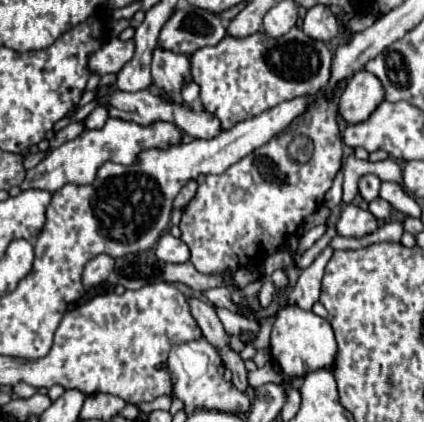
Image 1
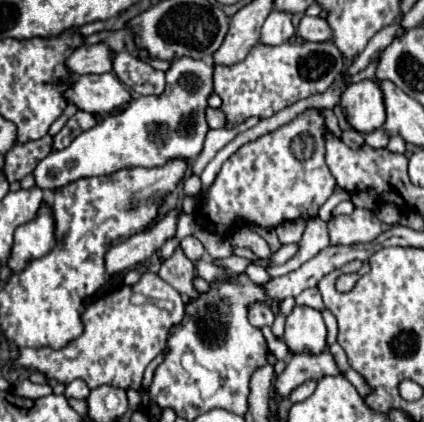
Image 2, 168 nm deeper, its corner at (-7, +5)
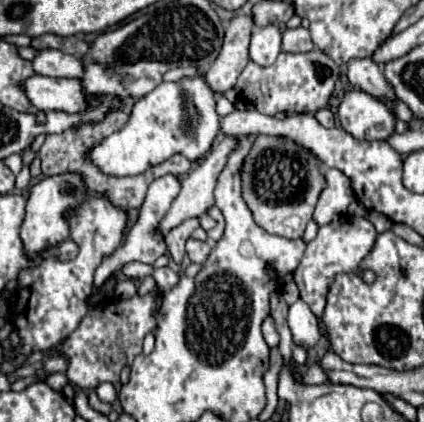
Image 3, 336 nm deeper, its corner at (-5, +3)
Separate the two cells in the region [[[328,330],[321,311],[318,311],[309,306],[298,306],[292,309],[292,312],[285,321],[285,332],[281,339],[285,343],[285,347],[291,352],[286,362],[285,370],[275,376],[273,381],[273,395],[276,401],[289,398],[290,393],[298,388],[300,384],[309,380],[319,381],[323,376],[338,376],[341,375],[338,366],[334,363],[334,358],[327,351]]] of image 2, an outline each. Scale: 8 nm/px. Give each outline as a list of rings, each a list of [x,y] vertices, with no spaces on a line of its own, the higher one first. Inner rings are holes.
[[[298,306],[285,321],[281,339],[291,355],[318,355],[327,351],[328,330],[321,311],[309,306]]]
[[[329,351],[318,355],[291,355],[286,362],[285,370],[276,375],[273,381],[272,396],[276,397],[276,401],[289,398],[290,393],[306,381],[319,381],[323,376],[341,375]]]

